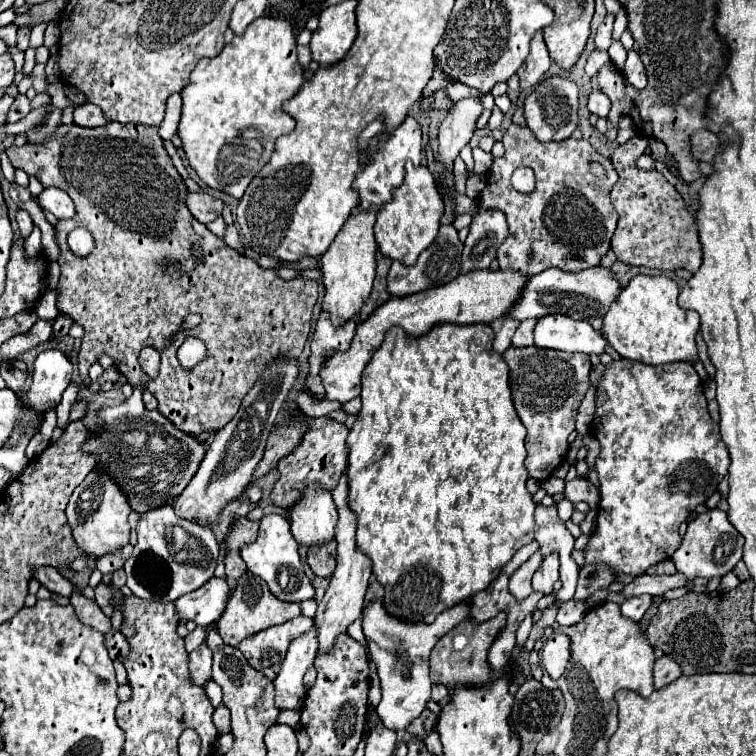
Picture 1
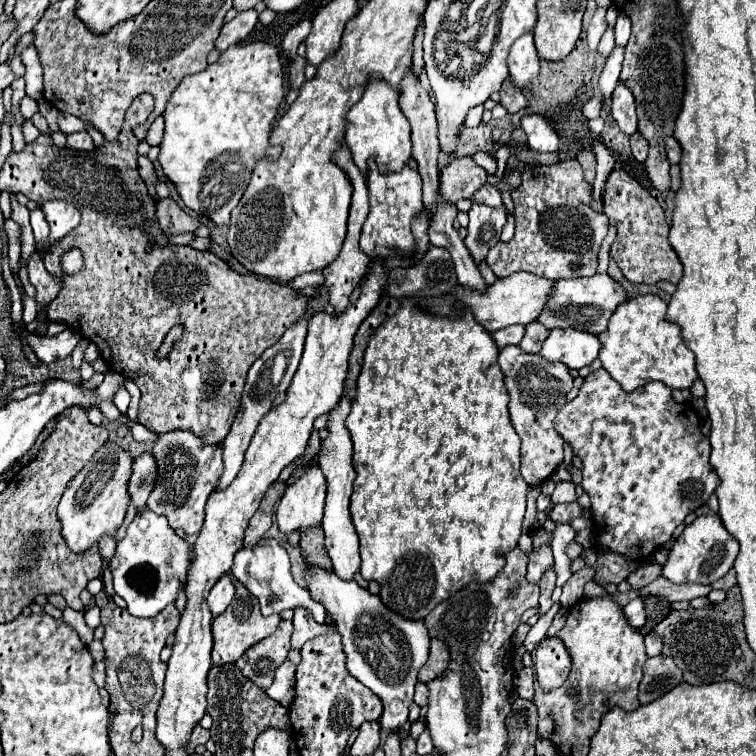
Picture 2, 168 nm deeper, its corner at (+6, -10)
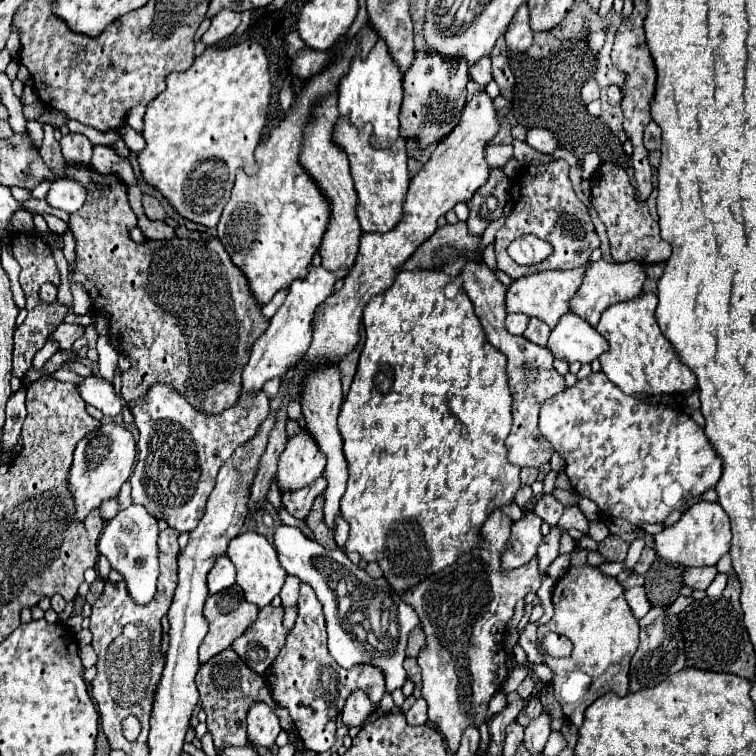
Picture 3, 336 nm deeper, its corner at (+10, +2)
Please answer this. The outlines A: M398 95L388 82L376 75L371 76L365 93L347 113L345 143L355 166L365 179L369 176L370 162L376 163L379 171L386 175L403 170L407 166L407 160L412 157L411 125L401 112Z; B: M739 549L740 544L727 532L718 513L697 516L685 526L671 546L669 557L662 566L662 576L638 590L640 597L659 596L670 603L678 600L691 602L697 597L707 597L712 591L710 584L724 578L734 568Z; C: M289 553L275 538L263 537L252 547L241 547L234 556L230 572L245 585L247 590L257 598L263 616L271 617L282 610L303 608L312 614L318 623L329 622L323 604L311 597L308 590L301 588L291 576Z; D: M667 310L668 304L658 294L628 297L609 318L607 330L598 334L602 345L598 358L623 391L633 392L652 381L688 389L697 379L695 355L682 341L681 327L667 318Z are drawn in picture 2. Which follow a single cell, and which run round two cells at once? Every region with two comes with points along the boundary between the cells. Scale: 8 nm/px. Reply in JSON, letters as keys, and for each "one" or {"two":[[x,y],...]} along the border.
{"A":"one","B":{"two":[[662,576],[677,584],[694,582],[709,585]]},"C":"one","D":"one"}

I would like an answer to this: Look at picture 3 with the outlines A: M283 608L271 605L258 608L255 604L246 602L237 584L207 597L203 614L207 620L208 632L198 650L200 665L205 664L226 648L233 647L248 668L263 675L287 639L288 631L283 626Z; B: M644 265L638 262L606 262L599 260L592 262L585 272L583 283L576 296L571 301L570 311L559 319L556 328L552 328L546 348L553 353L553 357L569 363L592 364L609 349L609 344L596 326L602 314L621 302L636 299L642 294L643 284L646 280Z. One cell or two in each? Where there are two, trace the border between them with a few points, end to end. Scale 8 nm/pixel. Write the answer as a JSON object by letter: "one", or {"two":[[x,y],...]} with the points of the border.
{"A":{"two":[[260,608],[253,621],[232,642],[232,646]]},"B":{"two":[[570,311],[583,317],[595,327]]}}

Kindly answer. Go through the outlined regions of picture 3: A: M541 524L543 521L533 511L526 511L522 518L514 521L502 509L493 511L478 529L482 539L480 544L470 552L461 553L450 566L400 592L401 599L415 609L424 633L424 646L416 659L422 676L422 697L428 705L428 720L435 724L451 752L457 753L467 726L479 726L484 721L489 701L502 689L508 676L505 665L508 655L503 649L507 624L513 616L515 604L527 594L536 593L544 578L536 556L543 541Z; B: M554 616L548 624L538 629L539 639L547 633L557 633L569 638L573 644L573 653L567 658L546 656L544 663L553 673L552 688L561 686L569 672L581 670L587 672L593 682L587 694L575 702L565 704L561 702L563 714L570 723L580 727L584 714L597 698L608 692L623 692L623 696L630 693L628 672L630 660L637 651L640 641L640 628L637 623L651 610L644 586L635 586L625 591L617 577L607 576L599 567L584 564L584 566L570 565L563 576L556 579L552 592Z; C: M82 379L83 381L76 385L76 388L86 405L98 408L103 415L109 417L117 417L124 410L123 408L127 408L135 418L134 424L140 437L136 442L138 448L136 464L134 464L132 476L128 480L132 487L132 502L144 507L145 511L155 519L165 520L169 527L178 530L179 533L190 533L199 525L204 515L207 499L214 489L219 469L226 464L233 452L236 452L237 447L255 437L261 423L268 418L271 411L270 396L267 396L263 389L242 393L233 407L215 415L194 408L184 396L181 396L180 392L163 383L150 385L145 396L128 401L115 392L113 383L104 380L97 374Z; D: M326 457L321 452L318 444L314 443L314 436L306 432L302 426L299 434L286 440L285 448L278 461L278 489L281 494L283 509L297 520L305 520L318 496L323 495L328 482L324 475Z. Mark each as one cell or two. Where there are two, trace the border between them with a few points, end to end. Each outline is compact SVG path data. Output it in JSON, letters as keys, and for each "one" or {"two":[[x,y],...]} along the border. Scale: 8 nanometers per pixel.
{"A":{"two":[[512,521],[509,537],[500,554],[500,565],[506,570],[517,568],[535,554]]},"B":{"two":[[626,591],[624,593],[625,599],[637,621]]},"C":"one","D":{"two":[[323,475],[318,475],[302,487],[294,490],[287,489],[281,492]]}}

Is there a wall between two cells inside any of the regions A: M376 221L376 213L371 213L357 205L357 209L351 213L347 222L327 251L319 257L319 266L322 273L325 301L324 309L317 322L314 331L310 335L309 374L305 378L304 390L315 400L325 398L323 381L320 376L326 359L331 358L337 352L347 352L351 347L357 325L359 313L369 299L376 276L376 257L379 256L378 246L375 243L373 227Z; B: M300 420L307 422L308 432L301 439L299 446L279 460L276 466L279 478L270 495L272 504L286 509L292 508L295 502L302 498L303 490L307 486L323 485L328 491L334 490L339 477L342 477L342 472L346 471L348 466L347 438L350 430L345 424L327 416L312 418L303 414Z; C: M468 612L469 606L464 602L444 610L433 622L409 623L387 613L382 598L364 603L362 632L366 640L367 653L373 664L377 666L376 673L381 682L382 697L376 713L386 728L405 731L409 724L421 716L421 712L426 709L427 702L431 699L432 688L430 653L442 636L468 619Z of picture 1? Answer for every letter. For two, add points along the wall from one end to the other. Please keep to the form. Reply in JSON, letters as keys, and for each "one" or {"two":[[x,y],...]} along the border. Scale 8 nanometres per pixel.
{"A":{"two":[[325,309],[330,321],[335,326],[342,324],[353,316],[358,318]]},"B":"one","C":"one"}

